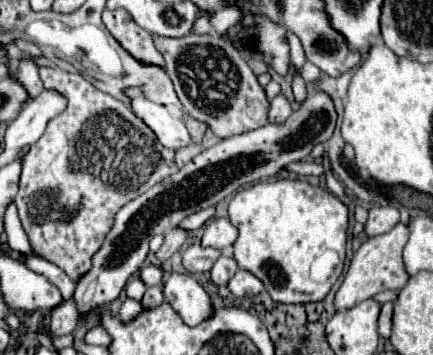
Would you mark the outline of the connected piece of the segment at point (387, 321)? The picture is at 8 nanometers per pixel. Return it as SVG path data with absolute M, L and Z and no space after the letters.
M392 303L382 305L380 319L378 319L378 329L380 329L380 337L384 337L384 339L390 337L390 331L392 331Z

